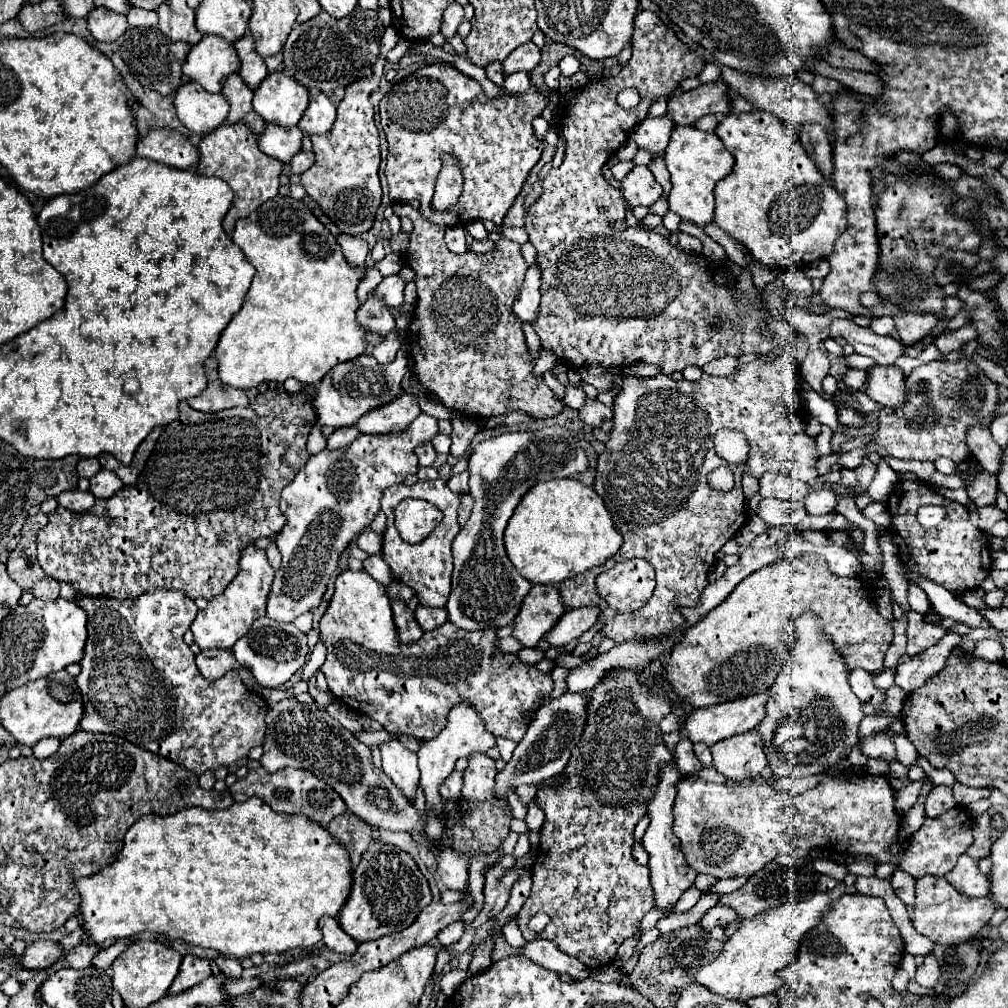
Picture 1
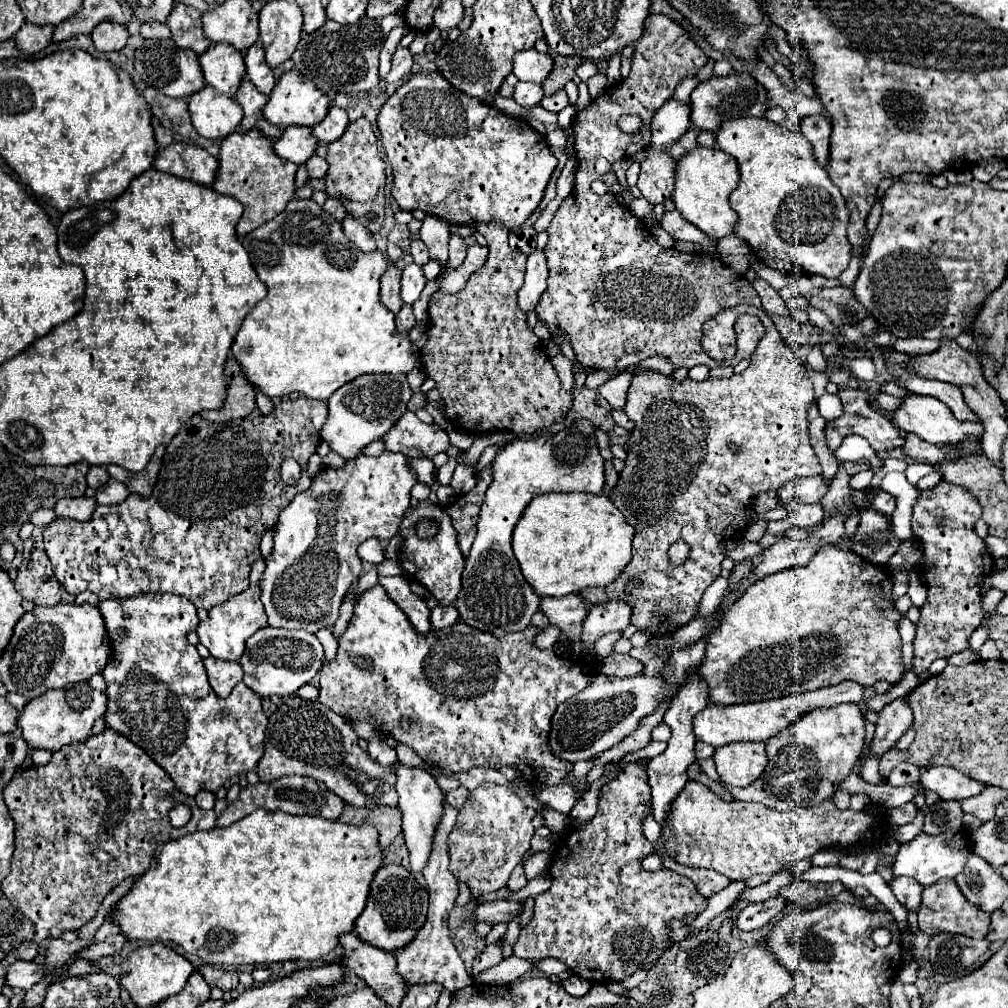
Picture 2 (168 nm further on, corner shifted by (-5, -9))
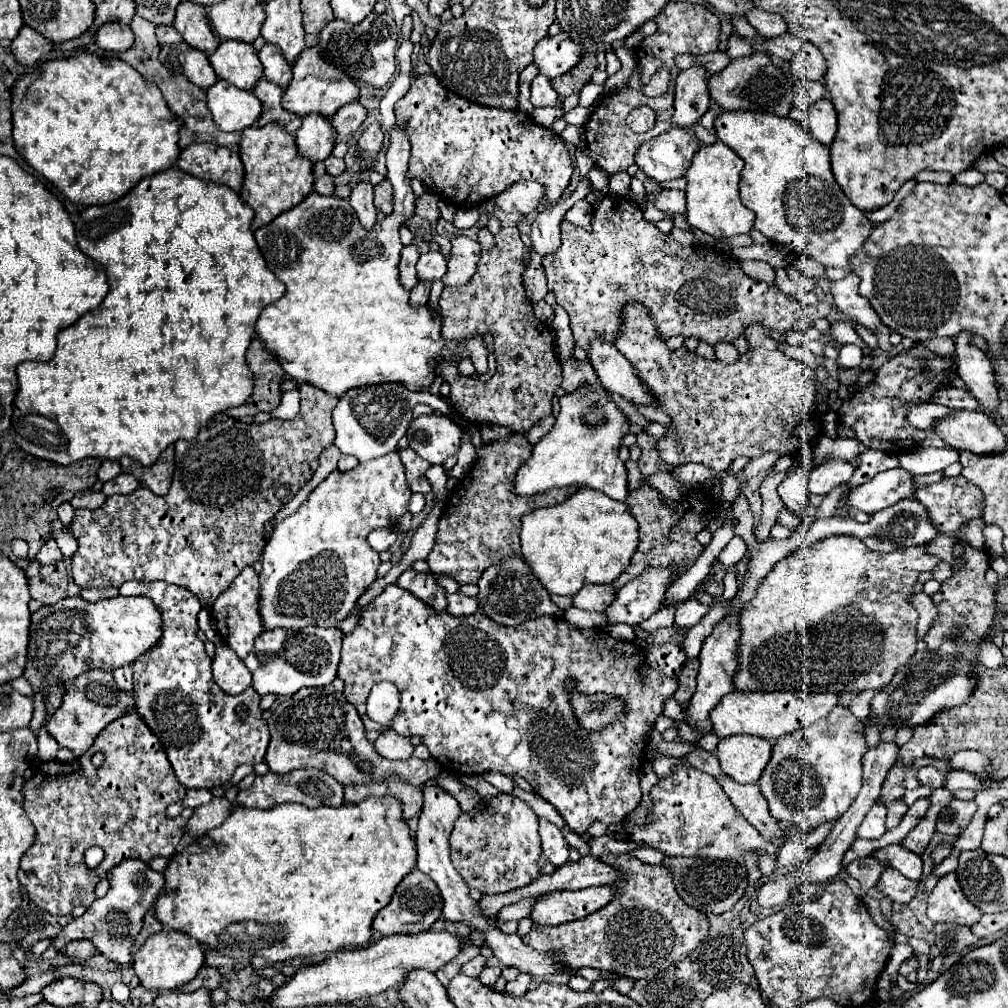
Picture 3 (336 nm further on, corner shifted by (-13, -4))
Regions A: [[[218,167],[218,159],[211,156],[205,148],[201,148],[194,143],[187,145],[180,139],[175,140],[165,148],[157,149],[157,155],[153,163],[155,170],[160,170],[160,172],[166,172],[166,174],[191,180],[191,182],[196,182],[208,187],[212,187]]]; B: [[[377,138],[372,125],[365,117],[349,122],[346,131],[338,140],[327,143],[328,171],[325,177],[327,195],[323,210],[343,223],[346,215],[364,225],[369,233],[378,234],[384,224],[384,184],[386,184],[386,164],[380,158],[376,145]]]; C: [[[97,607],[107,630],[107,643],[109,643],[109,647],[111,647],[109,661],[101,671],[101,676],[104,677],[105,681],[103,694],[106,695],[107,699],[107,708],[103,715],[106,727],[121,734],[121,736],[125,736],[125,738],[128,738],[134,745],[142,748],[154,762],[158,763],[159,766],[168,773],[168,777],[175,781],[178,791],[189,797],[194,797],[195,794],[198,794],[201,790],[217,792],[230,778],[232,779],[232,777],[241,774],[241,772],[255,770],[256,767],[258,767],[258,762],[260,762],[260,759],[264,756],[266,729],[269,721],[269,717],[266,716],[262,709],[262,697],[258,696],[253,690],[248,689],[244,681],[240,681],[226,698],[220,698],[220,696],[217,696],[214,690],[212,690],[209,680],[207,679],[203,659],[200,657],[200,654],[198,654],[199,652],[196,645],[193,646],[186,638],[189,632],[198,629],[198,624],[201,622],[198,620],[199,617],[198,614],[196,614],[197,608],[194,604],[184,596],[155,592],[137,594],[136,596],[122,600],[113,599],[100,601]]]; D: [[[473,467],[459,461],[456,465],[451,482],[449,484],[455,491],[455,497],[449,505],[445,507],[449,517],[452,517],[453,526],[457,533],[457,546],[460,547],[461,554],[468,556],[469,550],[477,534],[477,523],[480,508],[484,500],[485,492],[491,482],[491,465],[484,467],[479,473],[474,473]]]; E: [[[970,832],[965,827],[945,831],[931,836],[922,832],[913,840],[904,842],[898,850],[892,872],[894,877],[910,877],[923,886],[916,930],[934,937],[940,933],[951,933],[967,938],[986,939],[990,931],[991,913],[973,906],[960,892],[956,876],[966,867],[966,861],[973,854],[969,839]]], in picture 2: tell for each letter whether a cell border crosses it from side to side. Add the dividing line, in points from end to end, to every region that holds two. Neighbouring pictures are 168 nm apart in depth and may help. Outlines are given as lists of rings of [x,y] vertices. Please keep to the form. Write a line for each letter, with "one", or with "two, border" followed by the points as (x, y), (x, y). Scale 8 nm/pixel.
A: one
B: two, border (327, 197), (337, 197), (341, 201), (346, 214)
C: one
D: two, border (475, 474), (475, 485), (466, 493), (456, 495)
E: two, border (954, 879), (939, 879), (923, 887)

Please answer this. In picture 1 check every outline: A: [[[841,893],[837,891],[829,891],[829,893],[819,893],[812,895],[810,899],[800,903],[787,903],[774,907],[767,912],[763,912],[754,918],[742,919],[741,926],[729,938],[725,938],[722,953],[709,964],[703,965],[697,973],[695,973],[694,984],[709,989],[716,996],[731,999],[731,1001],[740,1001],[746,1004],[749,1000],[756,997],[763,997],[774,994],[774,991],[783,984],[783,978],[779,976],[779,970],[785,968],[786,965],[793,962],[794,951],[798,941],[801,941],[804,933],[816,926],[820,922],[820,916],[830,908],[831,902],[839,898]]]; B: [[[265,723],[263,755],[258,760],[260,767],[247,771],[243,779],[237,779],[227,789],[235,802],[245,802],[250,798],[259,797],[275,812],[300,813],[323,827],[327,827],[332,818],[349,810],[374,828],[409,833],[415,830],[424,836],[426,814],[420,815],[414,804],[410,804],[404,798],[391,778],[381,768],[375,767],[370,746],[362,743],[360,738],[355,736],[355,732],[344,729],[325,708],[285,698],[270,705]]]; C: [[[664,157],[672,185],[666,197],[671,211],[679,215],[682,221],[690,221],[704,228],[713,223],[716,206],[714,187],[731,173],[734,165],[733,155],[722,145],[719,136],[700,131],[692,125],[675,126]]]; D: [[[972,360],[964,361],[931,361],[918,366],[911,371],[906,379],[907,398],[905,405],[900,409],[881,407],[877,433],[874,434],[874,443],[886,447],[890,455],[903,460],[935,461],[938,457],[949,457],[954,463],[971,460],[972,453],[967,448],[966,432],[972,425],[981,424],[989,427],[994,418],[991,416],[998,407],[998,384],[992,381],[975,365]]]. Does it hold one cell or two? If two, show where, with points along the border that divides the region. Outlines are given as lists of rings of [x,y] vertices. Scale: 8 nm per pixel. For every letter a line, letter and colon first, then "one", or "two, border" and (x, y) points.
A: one
B: two, border (260, 766), (269, 772), (287, 766), (309, 770), (328, 784), (348, 809)
C: one
D: one

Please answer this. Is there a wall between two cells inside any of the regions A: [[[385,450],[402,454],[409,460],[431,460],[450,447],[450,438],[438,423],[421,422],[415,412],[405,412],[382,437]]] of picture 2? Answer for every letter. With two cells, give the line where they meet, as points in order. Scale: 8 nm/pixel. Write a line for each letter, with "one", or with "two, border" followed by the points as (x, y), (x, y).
A: one

